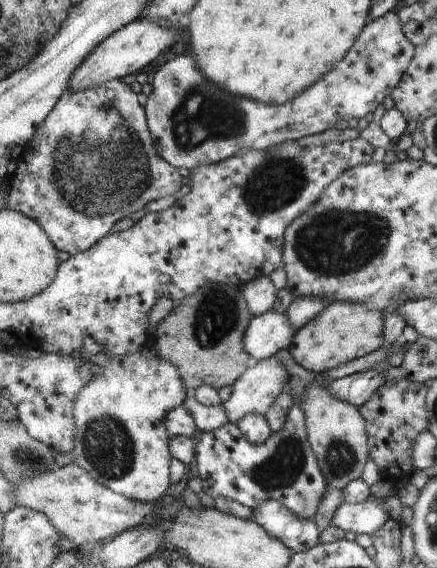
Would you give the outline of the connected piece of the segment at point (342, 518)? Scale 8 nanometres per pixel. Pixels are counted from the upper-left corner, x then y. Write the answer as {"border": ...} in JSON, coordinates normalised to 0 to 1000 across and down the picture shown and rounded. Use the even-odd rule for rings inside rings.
{"border":[[[783,886],[760,914],[762,928],[785,935],[854,942],[883,923],[890,907],[865,886]]]}

